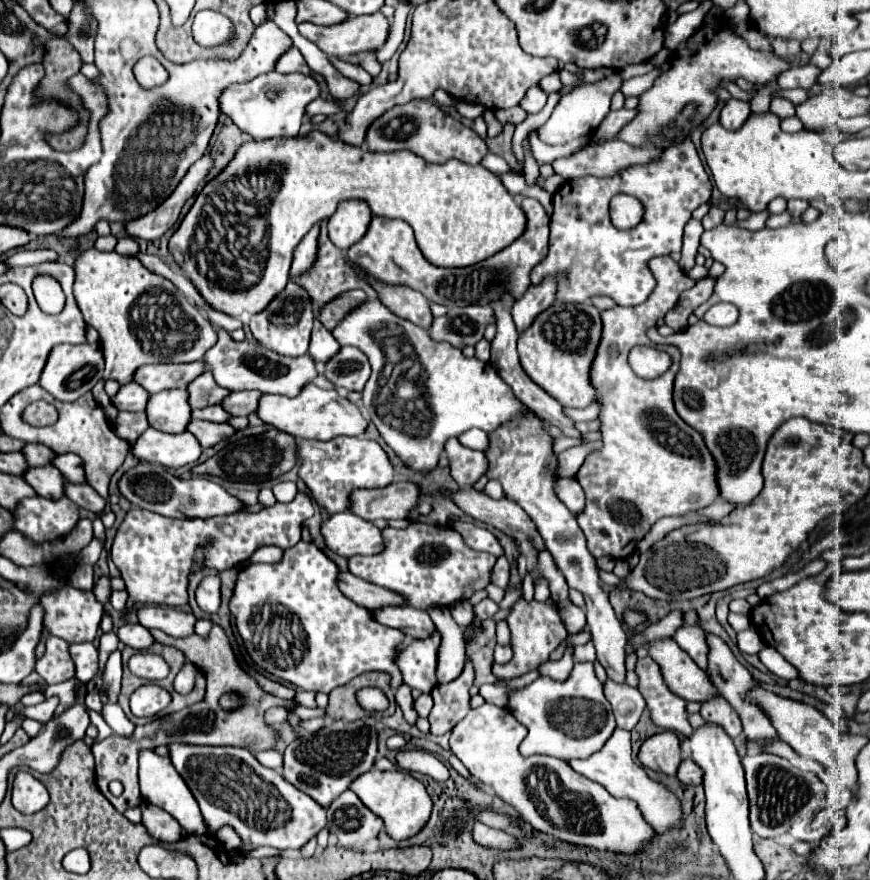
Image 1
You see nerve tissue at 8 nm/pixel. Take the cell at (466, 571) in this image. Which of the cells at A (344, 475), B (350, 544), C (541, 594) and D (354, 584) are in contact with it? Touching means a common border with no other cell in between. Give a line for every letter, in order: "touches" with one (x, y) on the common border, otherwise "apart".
A: apart
B: touches (371, 554)
C: apart
D: touches (377, 585)

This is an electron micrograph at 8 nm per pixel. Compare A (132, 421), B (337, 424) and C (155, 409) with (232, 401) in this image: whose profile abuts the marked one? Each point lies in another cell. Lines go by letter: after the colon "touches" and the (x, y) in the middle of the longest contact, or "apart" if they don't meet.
A: apart
B: touches (257, 403)
C: apart

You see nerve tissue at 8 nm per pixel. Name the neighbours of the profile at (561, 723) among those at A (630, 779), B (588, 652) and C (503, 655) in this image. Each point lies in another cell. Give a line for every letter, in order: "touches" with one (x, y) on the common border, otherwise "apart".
A: touches (594, 752)
B: touches (584, 661)
C: apart

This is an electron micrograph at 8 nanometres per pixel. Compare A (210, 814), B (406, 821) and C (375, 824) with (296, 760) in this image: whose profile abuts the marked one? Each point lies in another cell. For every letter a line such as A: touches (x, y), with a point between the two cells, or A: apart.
A: touches (301, 790)
B: touches (359, 776)
C: touches (337, 796)

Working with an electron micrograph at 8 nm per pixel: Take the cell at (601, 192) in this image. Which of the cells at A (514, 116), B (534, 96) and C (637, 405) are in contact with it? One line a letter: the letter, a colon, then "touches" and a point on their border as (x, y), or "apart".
A: apart
B: apart
C: touches (653, 278)

